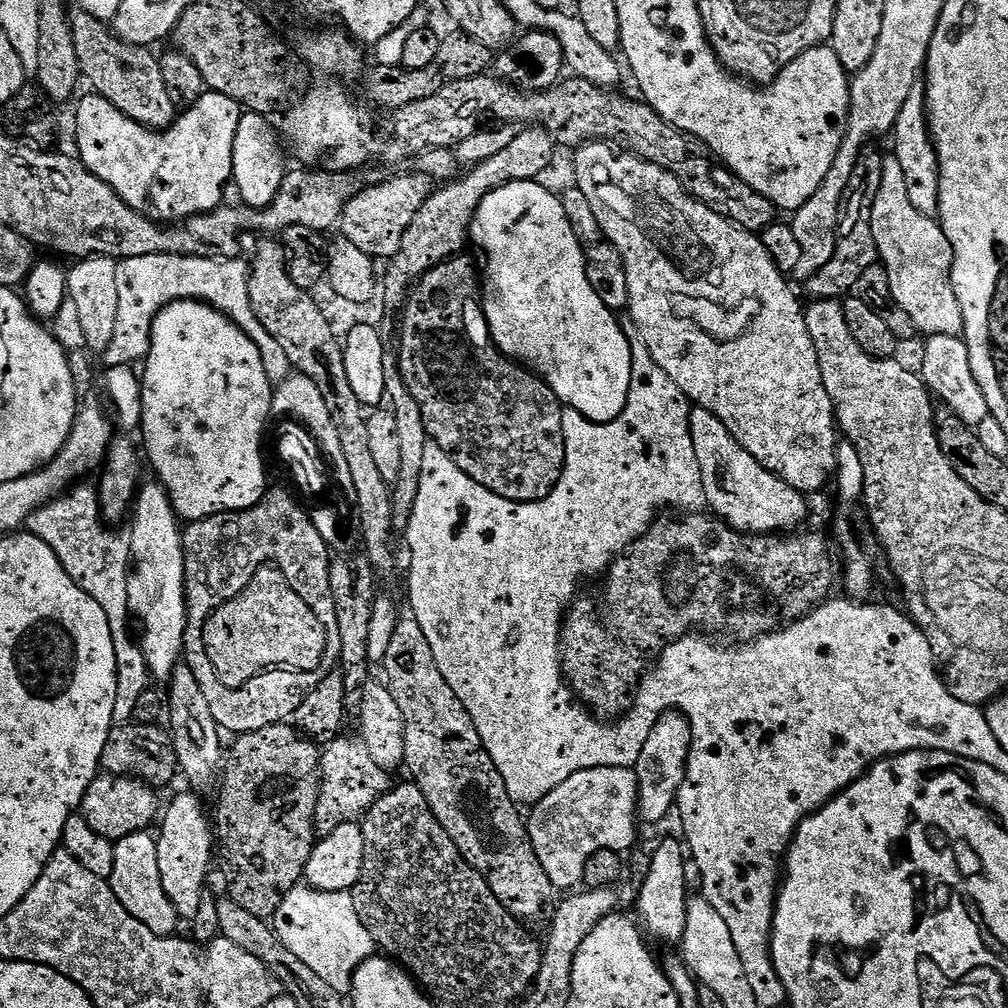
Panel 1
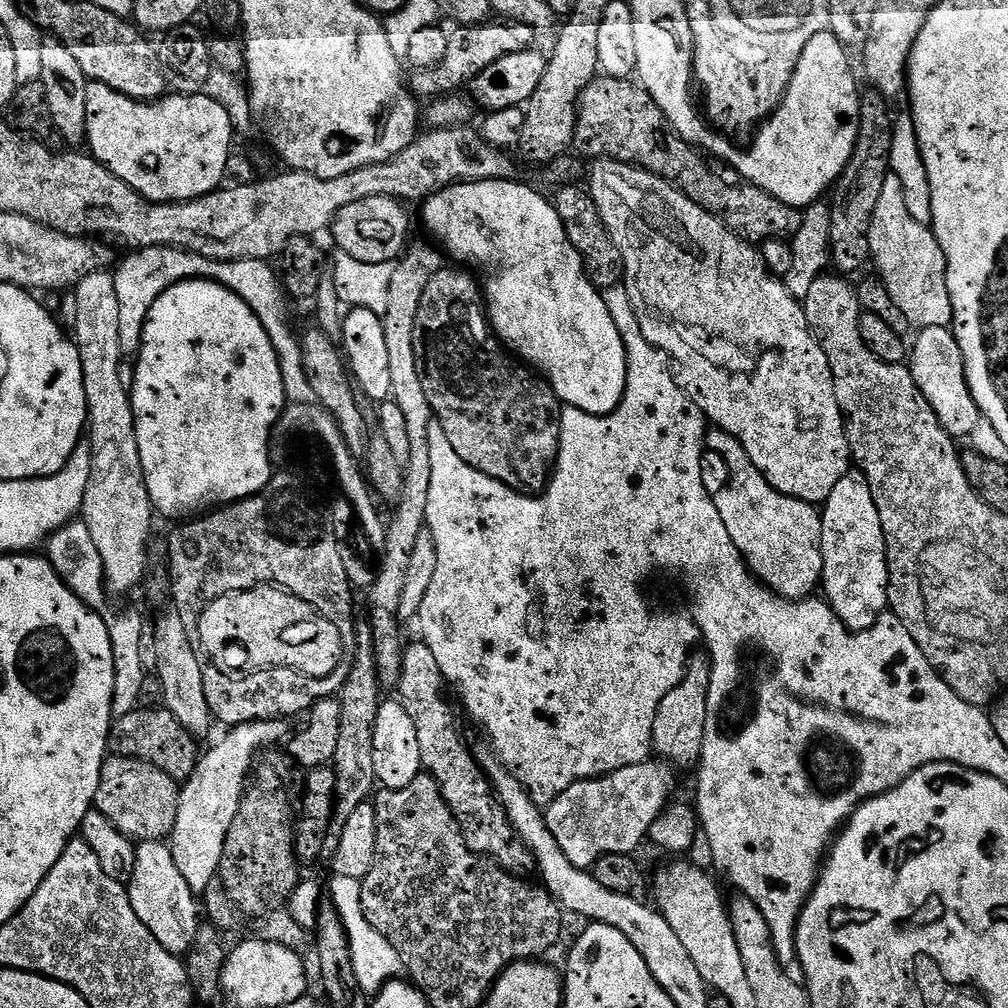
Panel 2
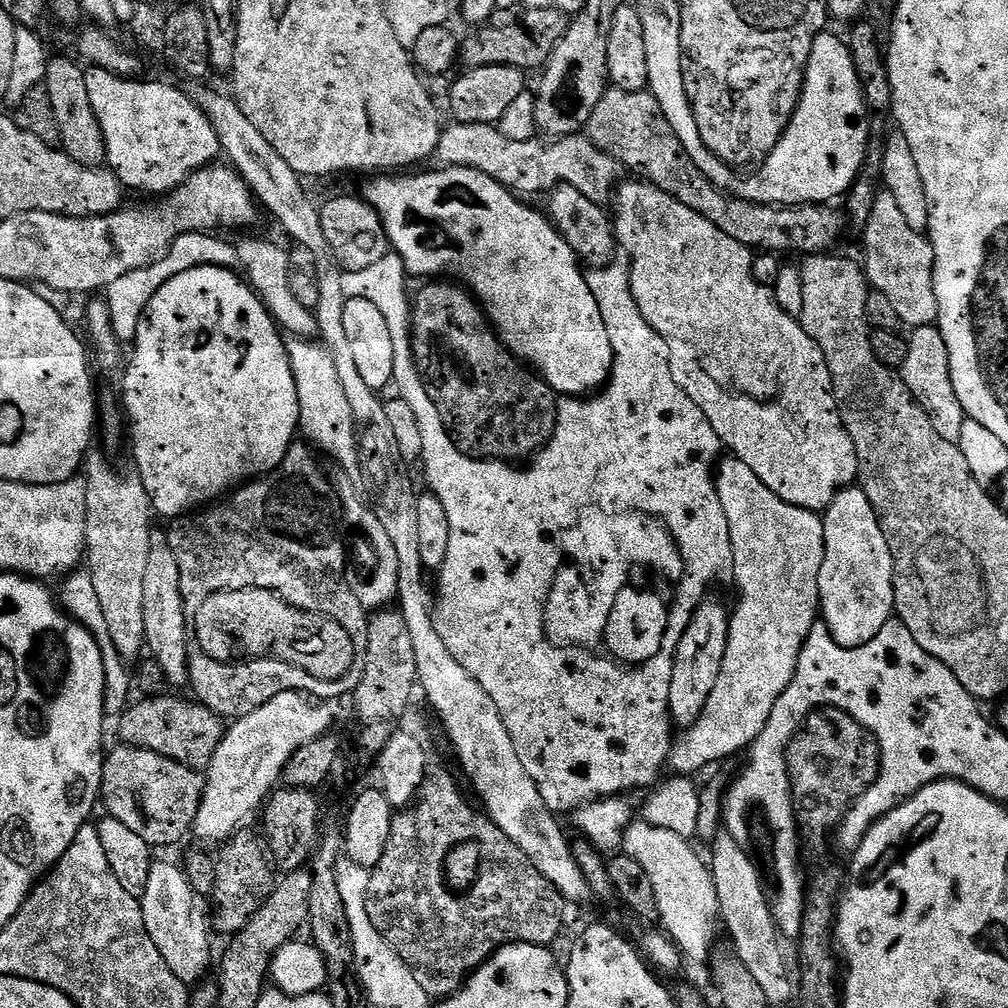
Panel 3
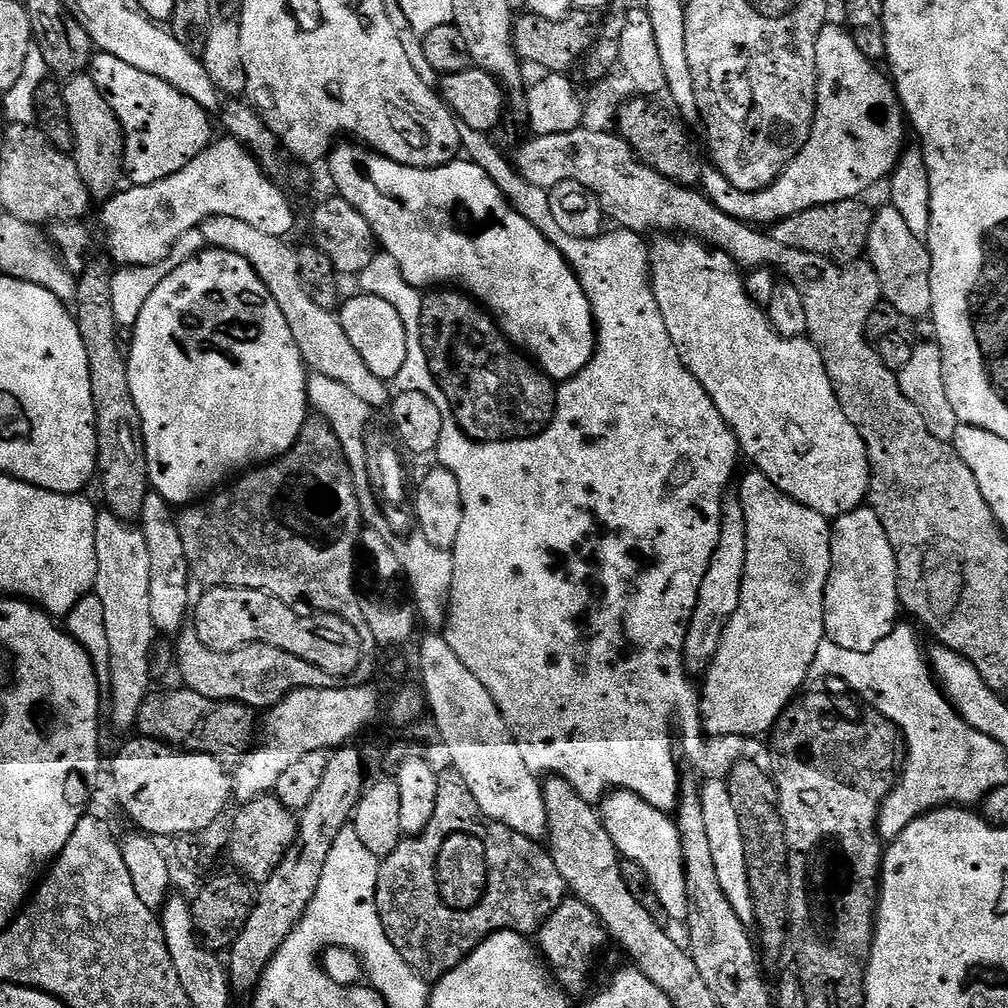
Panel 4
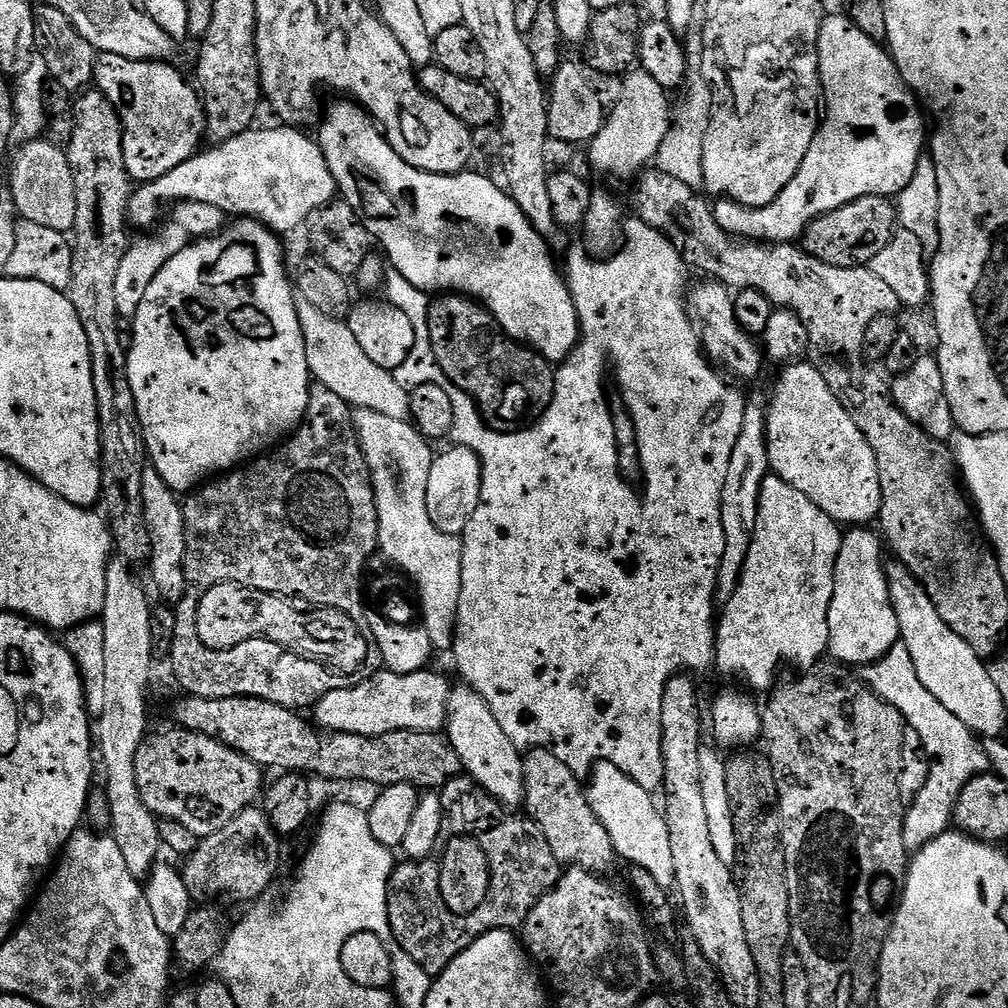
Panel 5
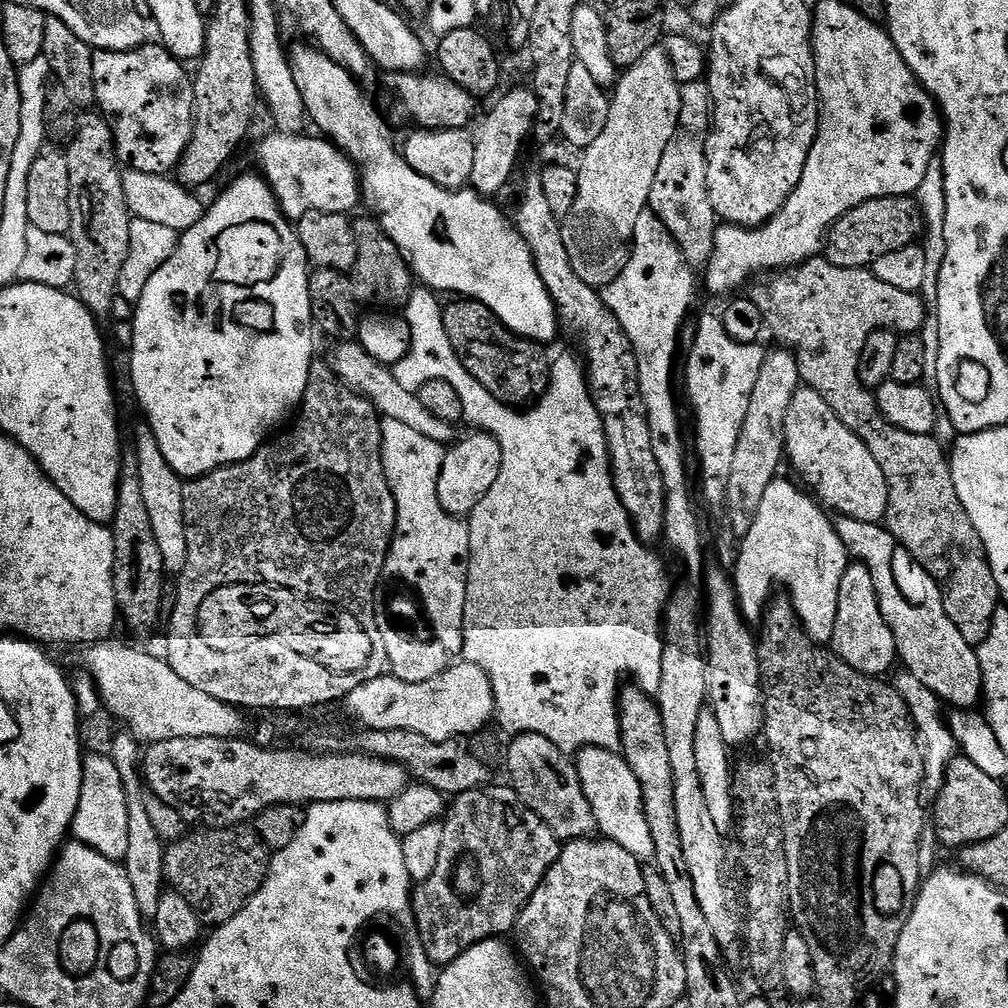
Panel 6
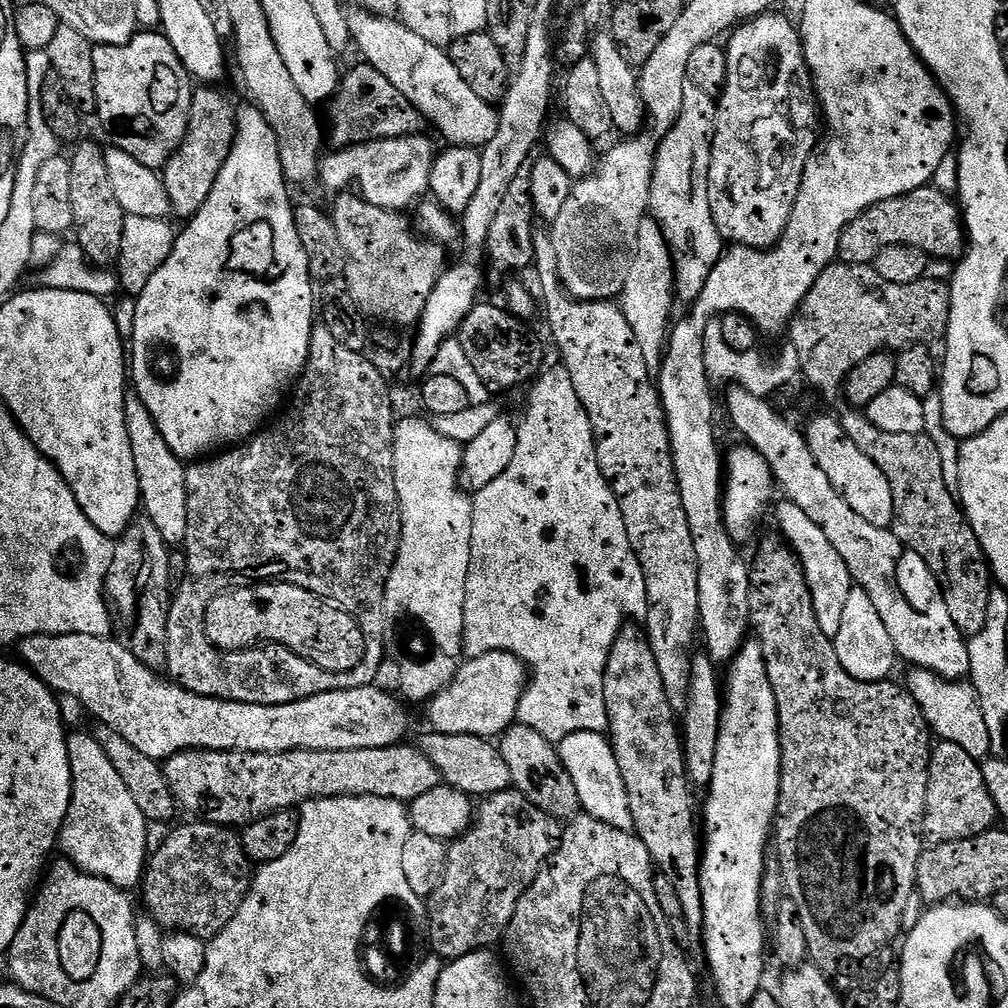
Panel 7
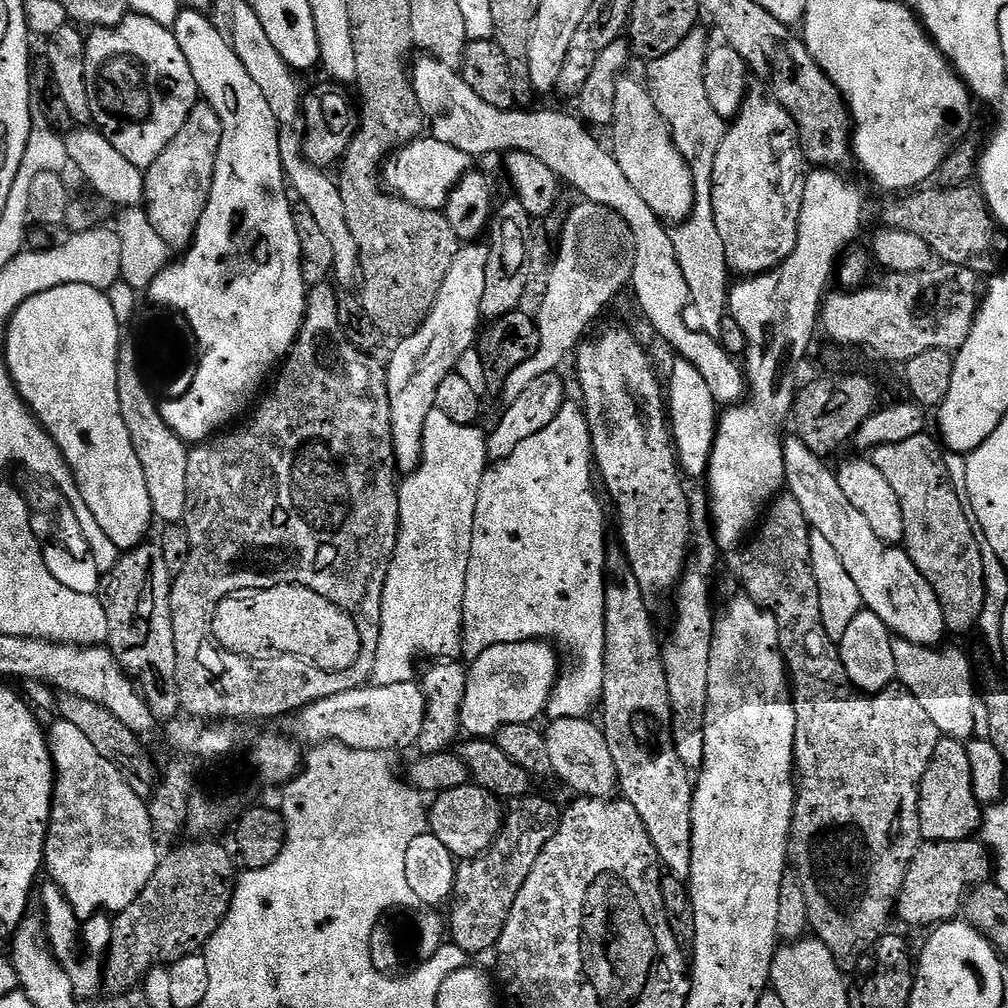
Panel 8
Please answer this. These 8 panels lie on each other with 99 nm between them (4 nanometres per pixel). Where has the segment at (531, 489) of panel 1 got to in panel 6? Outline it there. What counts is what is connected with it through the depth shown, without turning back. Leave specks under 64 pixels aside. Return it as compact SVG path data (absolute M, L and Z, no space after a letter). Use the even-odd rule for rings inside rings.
M456 298L453 301L444 308L444 325L462 366L466 366L486 390L497 393L505 402L516 402L512 400L523 396L528 402L535 401L548 387L550 379L550 364L547 359L544 361L545 345L515 336L489 308L476 300Z

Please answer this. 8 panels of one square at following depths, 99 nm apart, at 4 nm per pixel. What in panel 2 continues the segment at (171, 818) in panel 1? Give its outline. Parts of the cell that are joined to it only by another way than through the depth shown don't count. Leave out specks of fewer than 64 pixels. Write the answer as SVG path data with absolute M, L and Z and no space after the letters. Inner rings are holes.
M283 719L255 720L229 727L225 731L228 733L196 761L192 777L183 781L170 847L174 866L178 866L179 873L186 878L186 886L190 886L193 894L200 894L212 880L217 879L226 834L230 834L230 822L234 822L234 814L238 814L254 761L289 735L290 728L284 724L287 723Z

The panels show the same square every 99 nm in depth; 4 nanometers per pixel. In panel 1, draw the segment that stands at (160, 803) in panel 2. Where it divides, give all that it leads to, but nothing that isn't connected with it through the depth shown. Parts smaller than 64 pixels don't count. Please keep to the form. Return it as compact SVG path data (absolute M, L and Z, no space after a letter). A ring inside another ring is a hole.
M104 772L97 774L94 782L90 782L84 795L82 815L94 830L98 830L98 834L115 842L135 832L151 829L151 824L153 823L153 827L157 823L162 812L162 800L160 804L156 796L159 796L157 789L144 780L138 780L134 776L115 776L110 772Z

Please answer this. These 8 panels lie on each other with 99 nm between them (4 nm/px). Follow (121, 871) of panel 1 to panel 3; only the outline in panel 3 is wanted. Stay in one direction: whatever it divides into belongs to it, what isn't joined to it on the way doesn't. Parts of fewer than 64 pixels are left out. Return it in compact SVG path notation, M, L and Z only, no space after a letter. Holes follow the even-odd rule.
M153 863L146 890L140 900L140 909L146 930L150 938L154 938L154 946L158 946L158 954L166 958L166 966L170 966L170 970L185 974L184 972L204 972L211 964L213 967L212 940L208 937L210 908L205 897L198 895L191 886L183 867Z

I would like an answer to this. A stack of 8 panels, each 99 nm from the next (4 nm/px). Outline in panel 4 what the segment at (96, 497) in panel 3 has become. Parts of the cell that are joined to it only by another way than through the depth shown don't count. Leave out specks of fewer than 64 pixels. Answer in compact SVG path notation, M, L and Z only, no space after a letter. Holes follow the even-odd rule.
M107 510L101 511L96 518L94 554L96 555L96 587L94 595L102 602L102 611L106 613L106 639L110 642L110 678L108 679L107 687L109 689L112 688L112 720L120 728L131 729L138 718L138 710L142 706L142 702L150 695L150 687L148 688L148 686L153 683L147 658L149 657L150 646L157 639L158 633L154 622L150 618L150 554L146 550L146 538L140 533L139 527L118 519L116 515Z

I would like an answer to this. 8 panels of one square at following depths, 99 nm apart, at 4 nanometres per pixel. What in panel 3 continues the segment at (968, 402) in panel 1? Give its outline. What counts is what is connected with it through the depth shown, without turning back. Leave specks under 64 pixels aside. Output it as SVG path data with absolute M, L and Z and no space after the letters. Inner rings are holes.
M922 326L911 329L907 341L906 362L902 369L905 386L915 398L916 405L926 410L926 418L930 418L934 430L938 430L938 438L946 438L946 442L959 444L962 422L966 417L962 402L958 402L958 394L954 392L954 382L950 378L950 354L946 350L946 342L939 327Z

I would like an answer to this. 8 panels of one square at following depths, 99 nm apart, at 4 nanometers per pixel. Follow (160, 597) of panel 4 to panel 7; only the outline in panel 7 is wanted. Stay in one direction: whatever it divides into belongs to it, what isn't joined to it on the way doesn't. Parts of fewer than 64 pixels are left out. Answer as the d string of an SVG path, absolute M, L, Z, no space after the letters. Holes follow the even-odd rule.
M135 390L129 391L124 397L124 413L126 434L130 434L130 450L134 450L134 470L138 470L143 515L154 522L154 526L158 526L158 534L162 534L169 546L183 545L188 521L185 461L179 460L174 450L166 446L166 438L162 438L158 422L154 422L150 410L146 410L146 402L142 402Z

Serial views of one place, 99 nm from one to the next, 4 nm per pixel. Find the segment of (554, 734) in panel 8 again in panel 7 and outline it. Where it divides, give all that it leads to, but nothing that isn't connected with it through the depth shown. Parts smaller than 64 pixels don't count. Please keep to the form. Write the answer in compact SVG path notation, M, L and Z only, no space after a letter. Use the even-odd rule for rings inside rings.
M575 732L559 741L558 751L570 778L574 778L574 790L578 790L581 809L610 826L633 831L626 782L622 782L622 770L618 770L618 758L614 758L609 737L598 732Z

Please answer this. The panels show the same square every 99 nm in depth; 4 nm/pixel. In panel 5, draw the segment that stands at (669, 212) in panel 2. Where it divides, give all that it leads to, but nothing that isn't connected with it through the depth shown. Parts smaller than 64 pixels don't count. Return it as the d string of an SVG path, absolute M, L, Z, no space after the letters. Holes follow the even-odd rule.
M719 282L704 283L708 284L698 285L693 292L691 289L686 304L702 329L702 347L709 361L721 360L730 371L737 372L740 376L758 375L762 348L753 337L748 335L746 330L742 330L742 326L734 314L733 293ZM793 362L783 369L776 380L772 401L766 404L768 414L768 467L771 475L782 478L794 490L806 494L818 510L822 510L841 526L868 526L879 517L882 486L878 482L878 458L870 450L870 442L858 430L854 418L826 386L826 378L810 362Z

